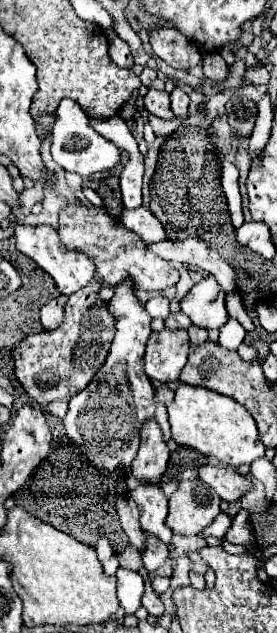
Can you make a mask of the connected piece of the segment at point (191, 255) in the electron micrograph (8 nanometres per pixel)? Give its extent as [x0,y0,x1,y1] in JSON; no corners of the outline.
[146,239,236,293]

